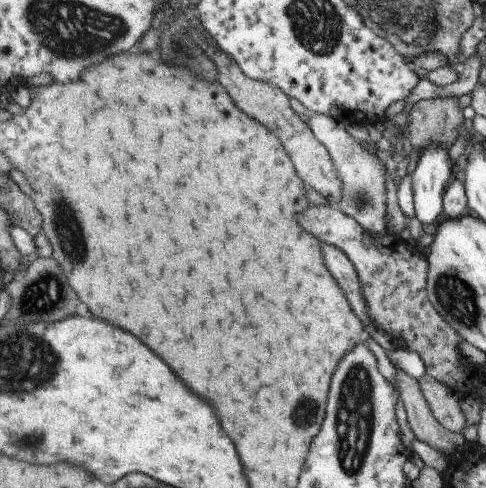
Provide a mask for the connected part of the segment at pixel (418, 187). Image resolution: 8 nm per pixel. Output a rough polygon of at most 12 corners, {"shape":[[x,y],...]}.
{"shape":[[428,146],[412,174],[414,218],[434,224],[453,166]]}

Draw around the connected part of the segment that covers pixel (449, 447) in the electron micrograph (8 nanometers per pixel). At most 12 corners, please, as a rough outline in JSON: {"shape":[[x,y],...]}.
{"shape":[[396,368],[395,386],[416,439],[454,452],[462,433],[432,415],[418,379]]}

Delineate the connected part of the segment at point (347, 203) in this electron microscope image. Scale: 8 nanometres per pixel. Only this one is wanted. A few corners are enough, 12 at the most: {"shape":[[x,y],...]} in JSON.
{"shape":[[334,118],[309,128],[342,182],[338,209],[363,230],[387,229],[386,164]]}

